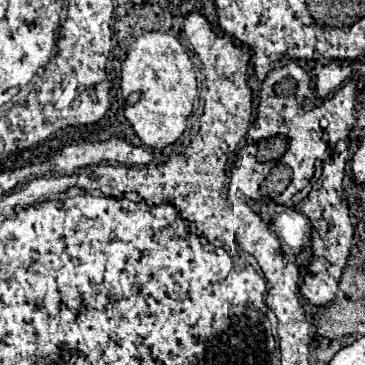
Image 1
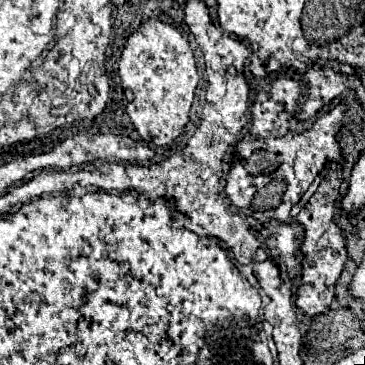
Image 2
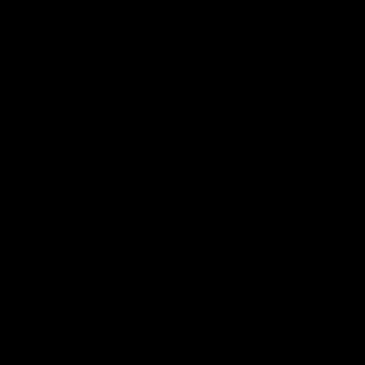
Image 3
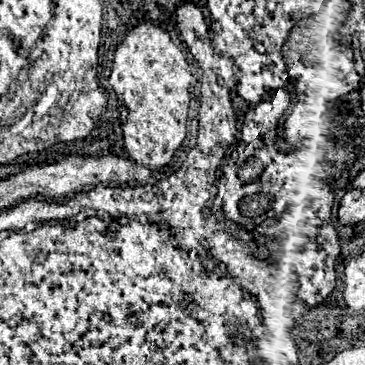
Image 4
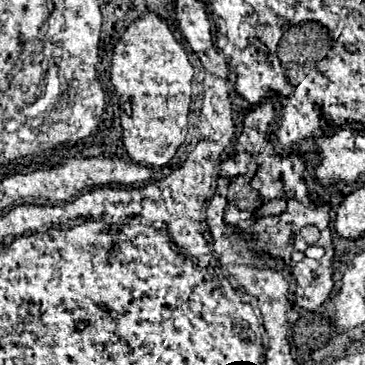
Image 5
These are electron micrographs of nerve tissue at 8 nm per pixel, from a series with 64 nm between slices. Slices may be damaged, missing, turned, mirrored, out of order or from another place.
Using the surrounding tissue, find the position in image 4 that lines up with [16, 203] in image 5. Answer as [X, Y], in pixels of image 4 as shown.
[14, 206]

